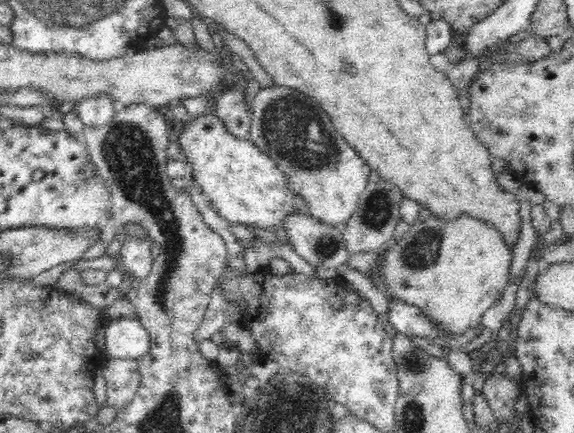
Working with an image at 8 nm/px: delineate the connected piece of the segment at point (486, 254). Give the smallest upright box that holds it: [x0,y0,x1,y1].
[379,215,512,335]

